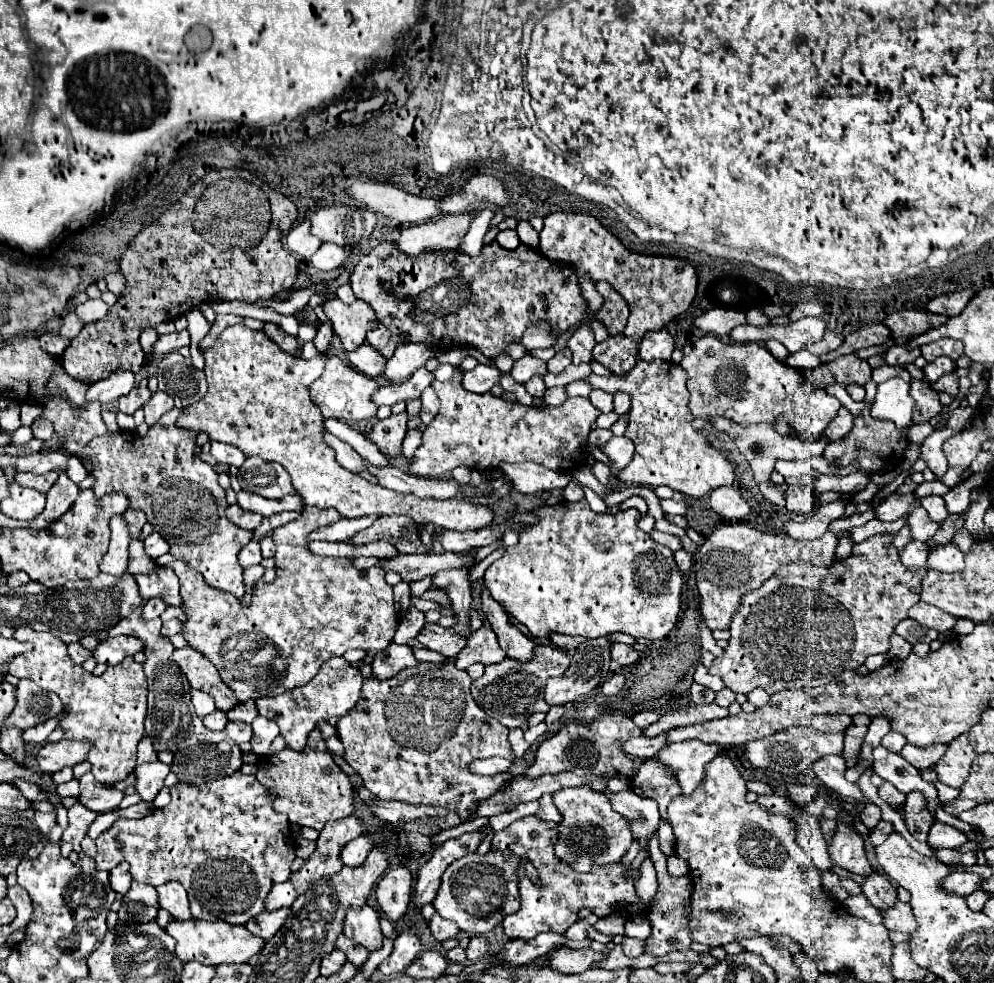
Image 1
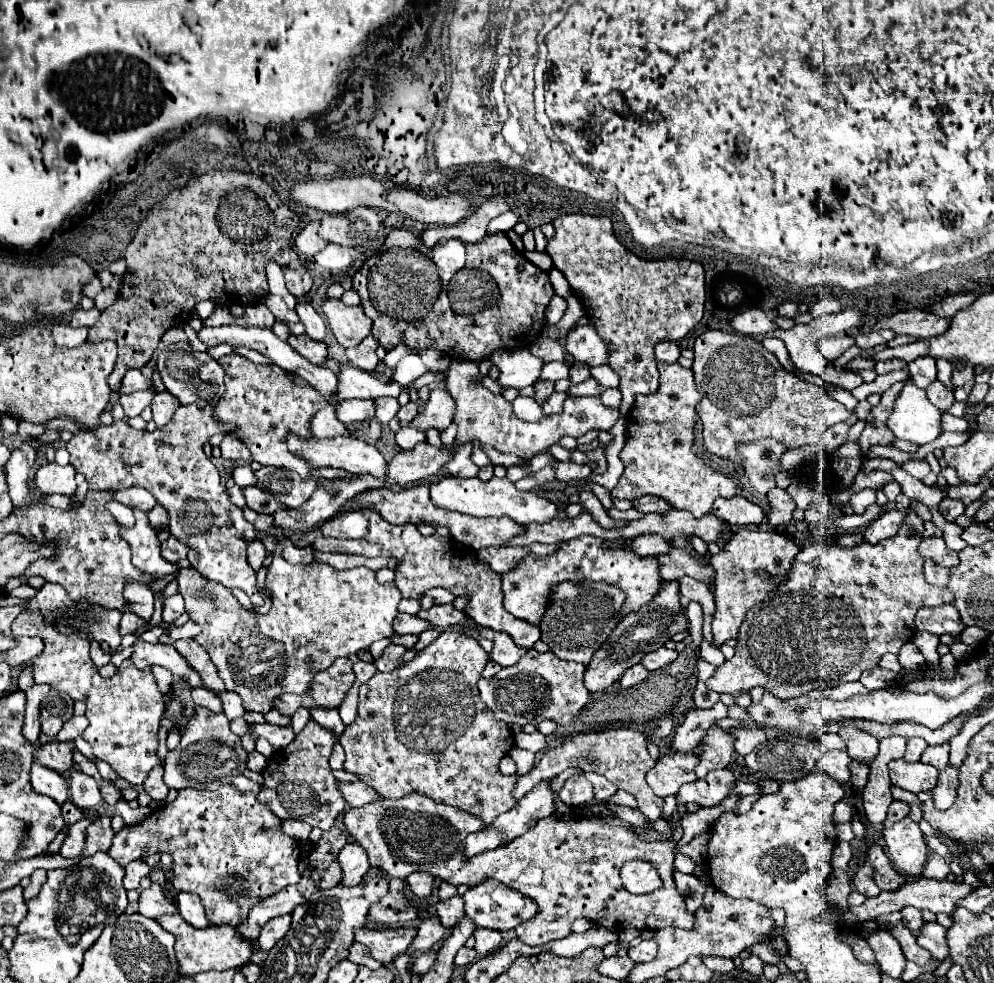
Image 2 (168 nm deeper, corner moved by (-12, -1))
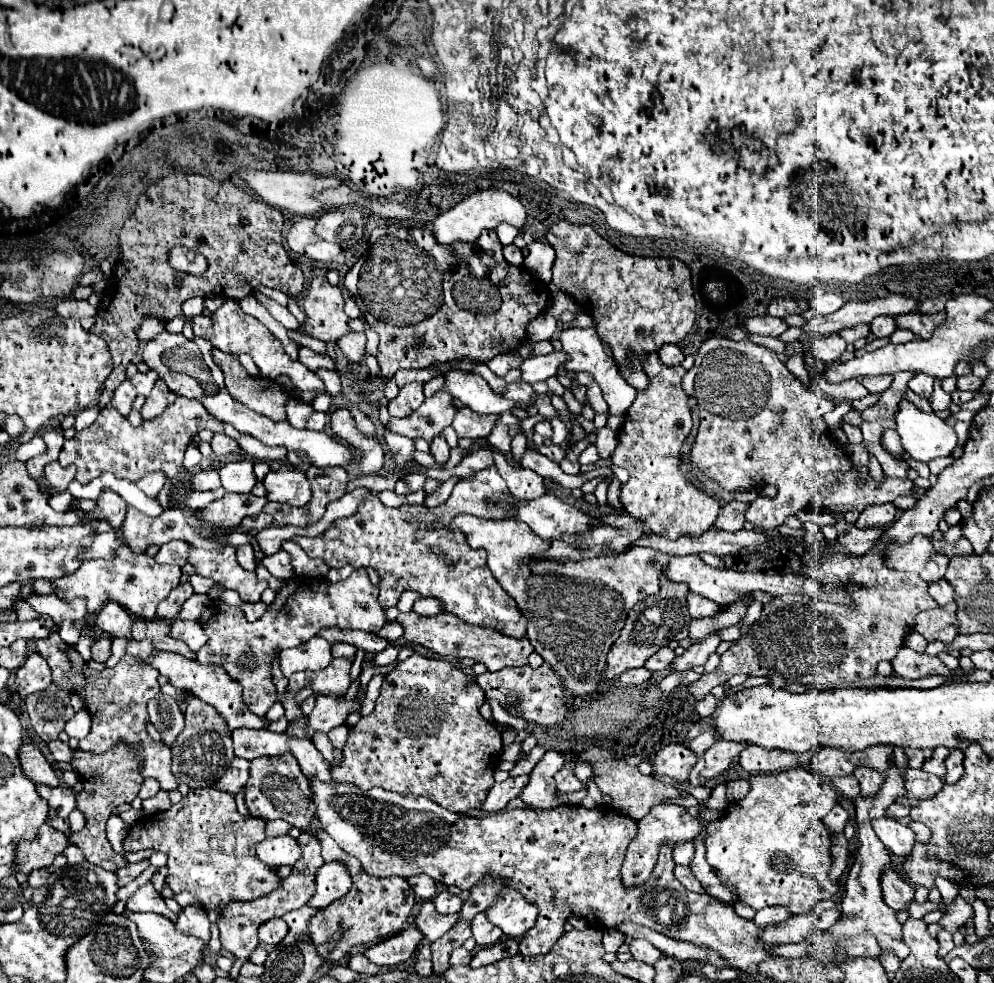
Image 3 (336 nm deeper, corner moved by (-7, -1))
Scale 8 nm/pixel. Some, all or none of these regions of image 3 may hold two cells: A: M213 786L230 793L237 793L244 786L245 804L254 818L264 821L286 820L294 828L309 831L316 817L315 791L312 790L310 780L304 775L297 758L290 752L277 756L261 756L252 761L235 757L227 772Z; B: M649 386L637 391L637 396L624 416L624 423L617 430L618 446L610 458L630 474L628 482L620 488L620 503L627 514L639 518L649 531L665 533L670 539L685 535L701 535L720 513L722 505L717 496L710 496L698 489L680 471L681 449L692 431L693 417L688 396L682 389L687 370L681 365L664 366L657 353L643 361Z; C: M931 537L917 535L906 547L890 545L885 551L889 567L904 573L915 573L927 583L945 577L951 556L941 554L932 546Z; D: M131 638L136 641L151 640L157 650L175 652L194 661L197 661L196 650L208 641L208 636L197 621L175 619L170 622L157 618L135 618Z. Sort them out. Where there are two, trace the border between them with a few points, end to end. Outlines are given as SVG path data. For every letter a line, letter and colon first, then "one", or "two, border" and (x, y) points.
A: two, border (251, 761), (249, 776), (245, 786)
B: one
C: one
D: two, border (170, 622), (169, 633), (195, 650)

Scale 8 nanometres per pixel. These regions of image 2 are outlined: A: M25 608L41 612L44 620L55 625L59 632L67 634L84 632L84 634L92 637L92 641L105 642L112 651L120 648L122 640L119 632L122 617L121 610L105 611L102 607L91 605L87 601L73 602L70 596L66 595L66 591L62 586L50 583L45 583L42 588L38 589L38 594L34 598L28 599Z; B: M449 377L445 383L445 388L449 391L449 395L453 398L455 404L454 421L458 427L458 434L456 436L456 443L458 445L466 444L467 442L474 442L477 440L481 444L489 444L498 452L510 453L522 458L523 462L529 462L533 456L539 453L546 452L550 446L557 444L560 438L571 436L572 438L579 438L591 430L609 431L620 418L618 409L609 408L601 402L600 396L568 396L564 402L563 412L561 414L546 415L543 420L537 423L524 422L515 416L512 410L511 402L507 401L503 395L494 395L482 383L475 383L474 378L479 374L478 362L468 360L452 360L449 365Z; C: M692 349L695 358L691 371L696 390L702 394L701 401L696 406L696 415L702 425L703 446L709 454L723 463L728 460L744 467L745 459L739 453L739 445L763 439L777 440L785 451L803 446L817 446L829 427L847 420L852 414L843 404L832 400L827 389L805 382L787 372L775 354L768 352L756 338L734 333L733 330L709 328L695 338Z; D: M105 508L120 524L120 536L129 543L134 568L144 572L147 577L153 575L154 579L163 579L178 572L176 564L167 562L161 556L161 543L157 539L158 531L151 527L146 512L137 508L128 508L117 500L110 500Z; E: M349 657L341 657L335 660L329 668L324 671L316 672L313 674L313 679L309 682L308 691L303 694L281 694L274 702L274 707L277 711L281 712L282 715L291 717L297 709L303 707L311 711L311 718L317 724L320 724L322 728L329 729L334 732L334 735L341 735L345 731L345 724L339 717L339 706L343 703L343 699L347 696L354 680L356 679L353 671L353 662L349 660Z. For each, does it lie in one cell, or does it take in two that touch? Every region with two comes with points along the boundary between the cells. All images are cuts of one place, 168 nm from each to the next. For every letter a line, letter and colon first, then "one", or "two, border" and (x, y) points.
A: one
B: one
C: one
D: two, border (133, 509), (133, 523), (129, 526), (120, 526)
E: two, border (337, 709), (335, 707), (314, 707), (311, 711)

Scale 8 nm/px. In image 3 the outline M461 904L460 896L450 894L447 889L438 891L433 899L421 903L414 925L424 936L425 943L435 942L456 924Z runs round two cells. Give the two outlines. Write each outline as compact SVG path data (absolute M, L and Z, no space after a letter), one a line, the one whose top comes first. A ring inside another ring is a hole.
M447 889L438 891L437 896L433 896L432 903L436 910L445 915L459 915L461 904L463 904L460 896L450 894Z
M423 901L415 916L415 928L424 936L425 943L432 943L441 938L456 924L459 915L445 915L436 910L432 901Z

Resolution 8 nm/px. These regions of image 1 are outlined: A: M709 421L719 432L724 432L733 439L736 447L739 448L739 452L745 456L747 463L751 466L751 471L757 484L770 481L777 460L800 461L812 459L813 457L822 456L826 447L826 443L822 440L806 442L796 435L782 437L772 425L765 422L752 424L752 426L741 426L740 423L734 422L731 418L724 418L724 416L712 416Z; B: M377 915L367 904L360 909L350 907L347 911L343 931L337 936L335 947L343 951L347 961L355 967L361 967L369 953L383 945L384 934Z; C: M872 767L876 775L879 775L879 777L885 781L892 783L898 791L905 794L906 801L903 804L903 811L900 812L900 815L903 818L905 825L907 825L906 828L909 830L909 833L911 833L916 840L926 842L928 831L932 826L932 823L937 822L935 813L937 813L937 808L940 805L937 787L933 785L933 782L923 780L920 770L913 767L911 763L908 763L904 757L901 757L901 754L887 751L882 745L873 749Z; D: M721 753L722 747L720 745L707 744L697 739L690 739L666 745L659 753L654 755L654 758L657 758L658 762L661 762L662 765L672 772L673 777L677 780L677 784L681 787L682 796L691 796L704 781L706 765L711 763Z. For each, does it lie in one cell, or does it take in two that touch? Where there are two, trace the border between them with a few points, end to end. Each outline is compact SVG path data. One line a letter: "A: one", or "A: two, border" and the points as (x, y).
A: one
B: two, border (342, 934), (360, 944), (369, 952)
C: two, border (905, 795), (914, 790), (918, 791), (923, 796), (927, 809), (934, 821)
D: one

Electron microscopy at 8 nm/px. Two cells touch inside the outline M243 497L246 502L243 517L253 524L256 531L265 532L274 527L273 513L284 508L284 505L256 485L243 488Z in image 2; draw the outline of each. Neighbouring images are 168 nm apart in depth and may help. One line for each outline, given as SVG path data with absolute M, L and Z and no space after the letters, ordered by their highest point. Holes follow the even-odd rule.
M256 485L243 488L243 497L246 508L260 514L273 515L277 510L284 508L273 495L261 491Z
M249 508L243 509L243 517L245 520L253 524L258 532L265 532L269 528L274 527L273 515L260 514L258 512L253 512Z

